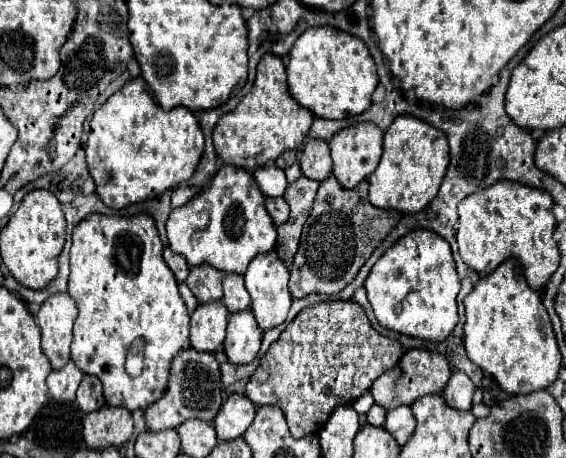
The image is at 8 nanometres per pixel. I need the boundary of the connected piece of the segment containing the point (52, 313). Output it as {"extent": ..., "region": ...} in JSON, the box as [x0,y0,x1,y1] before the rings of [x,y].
{"extent":[35,292,75,368],"region":[[[67,292],[53,294],[53,298],[47,298],[35,316],[41,328],[41,348],[53,368],[61,368],[69,362],[71,326],[75,316],[75,300]]]}

